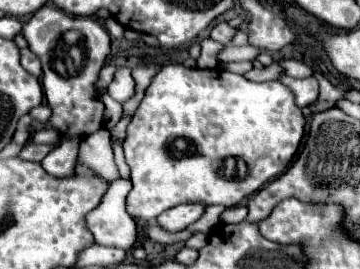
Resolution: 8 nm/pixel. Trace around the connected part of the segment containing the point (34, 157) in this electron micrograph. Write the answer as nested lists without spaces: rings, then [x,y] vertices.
[[[26,145],[26,147],[18,153],[18,157],[26,159],[26,161],[42,161],[44,155],[46,155],[50,149],[54,149],[54,147],[52,147],[52,145]]]

